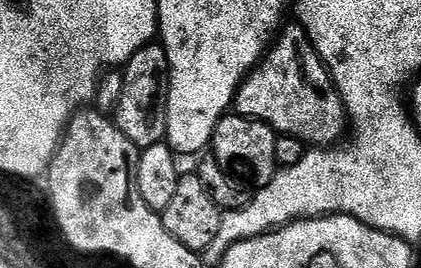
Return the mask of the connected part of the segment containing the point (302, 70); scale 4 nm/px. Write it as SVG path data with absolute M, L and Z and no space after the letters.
M299 23L292 24L286 24L276 34L275 40L270 44L265 56L261 58L261 62L241 82L232 108L241 117L250 117L267 123L280 136L299 139L306 147L332 147L347 133L345 104L339 91L334 87L332 79L329 78L329 71L321 62L321 56L315 51L308 35L305 34L305 28Z

